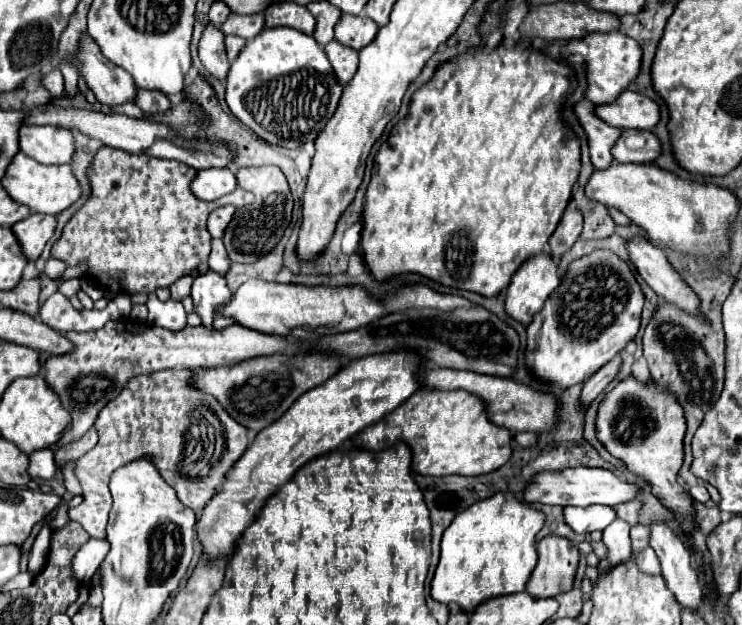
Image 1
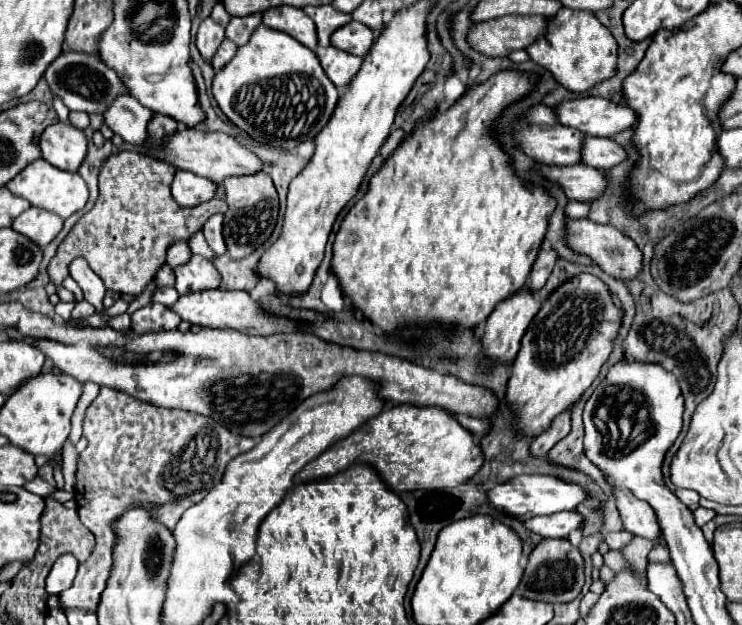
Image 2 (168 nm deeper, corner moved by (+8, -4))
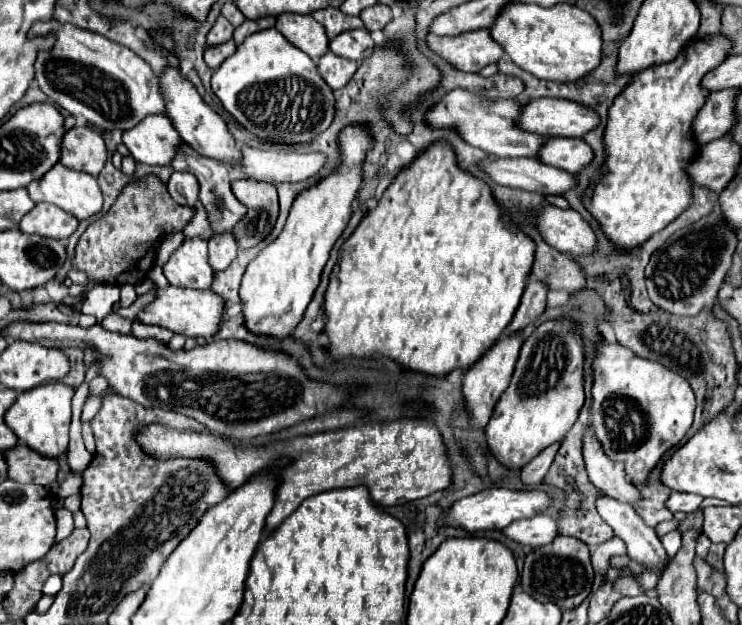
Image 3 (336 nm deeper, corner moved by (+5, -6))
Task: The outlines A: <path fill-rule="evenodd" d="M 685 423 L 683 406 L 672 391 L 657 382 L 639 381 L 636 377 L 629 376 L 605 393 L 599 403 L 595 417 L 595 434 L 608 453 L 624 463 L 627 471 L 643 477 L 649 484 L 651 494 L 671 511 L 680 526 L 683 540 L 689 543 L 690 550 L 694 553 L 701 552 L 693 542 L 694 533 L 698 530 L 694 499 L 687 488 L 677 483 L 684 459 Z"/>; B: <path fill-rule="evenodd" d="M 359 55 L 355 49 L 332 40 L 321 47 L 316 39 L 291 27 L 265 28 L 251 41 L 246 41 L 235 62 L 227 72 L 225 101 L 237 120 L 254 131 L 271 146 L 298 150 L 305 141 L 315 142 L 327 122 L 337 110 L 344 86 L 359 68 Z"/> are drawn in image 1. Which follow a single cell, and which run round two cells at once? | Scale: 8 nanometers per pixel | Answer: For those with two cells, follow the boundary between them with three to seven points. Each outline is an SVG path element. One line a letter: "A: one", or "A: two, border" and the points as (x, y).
A: one
B: two, border (324, 48), (324, 52), (333, 70), (333, 75), (343, 86)

